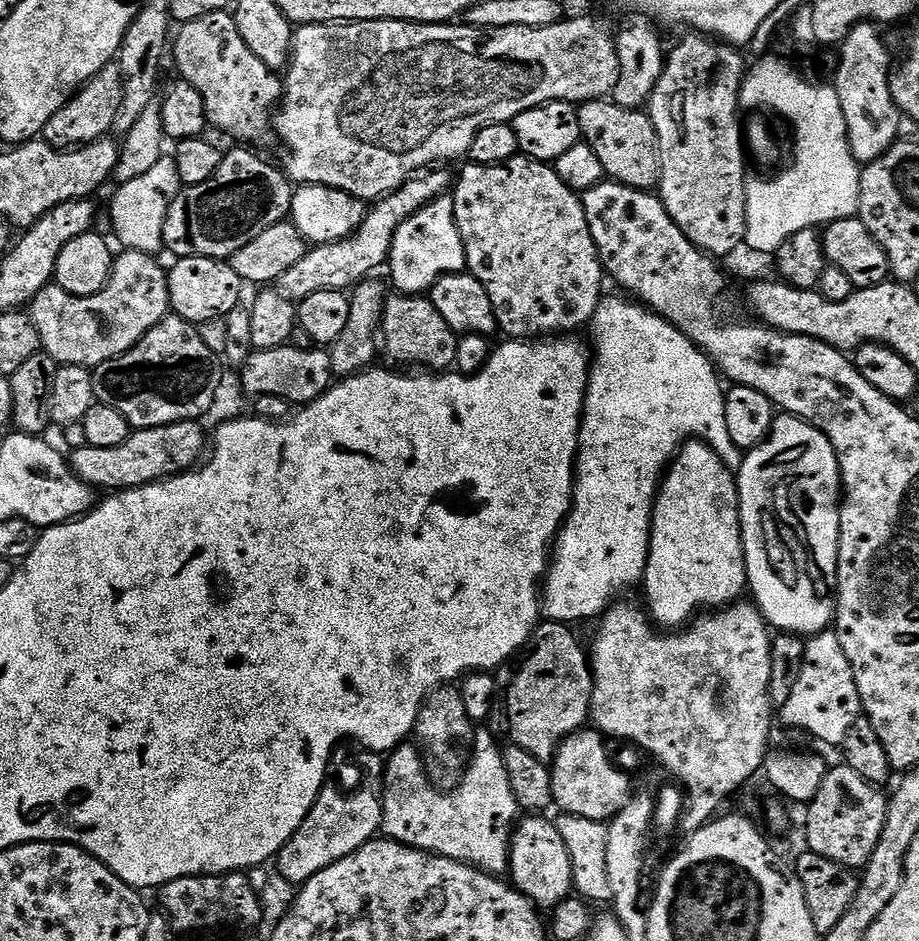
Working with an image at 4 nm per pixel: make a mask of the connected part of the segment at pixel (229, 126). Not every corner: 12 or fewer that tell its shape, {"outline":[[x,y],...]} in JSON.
{"outline":[[231,11],[183,21],[179,75],[236,142],[270,132],[279,75]]}

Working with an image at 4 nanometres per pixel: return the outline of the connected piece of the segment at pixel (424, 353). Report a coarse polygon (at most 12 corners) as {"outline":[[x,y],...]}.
{"outline":[[427,295],[385,299],[382,352],[444,374],[458,334]]}

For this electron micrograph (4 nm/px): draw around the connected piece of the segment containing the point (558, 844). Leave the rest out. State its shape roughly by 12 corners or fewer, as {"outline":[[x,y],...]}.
{"outline":[[551,819],[512,834],[510,880],[537,908],[574,892],[570,850]]}

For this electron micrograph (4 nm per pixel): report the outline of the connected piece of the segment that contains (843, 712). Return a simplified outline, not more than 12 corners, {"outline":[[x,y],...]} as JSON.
{"outline":[[835,631],[807,641],[778,720],[843,745],[861,719]]}

